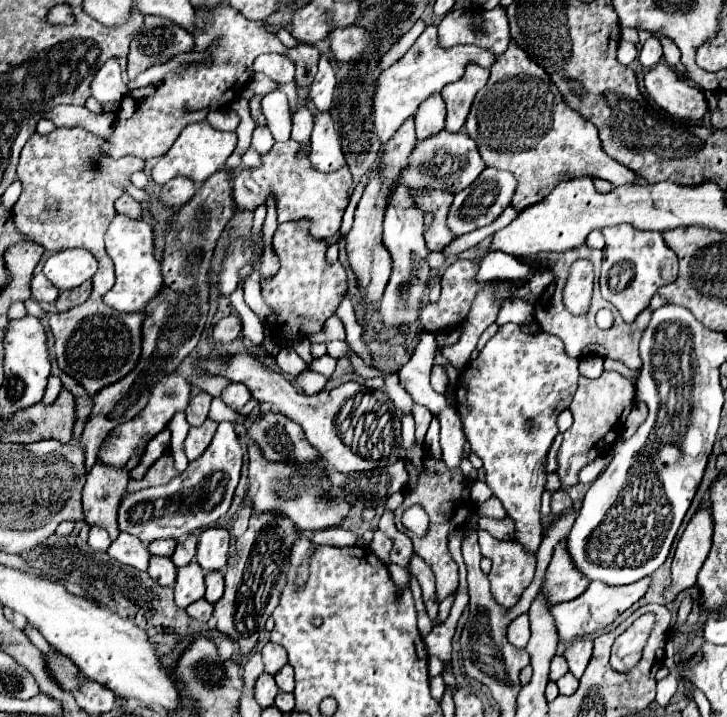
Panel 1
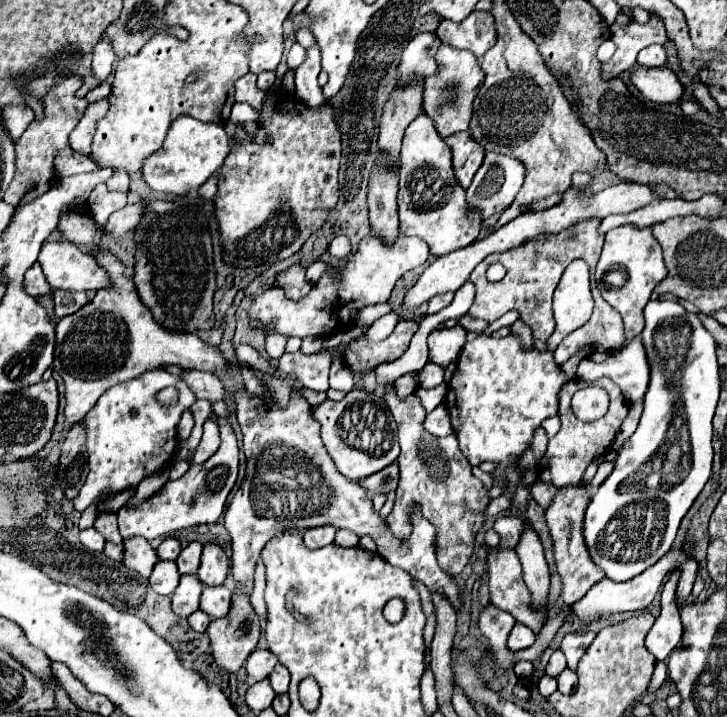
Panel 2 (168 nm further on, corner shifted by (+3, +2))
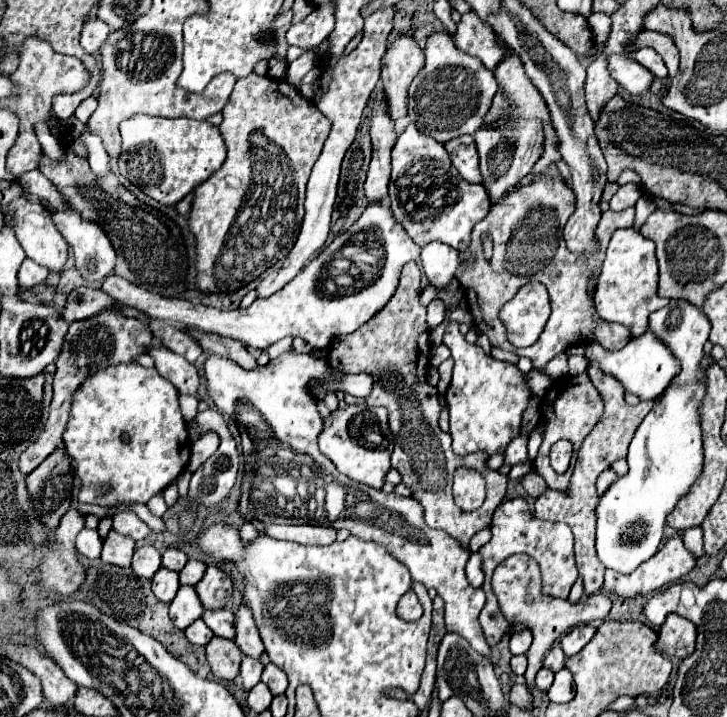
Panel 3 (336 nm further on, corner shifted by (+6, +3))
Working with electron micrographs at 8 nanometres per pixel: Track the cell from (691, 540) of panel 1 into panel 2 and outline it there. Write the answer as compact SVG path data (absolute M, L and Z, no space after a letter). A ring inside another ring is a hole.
M671 574L661 590L661 614L655 620L651 632L645 638L645 648L663 662L679 646L683 636L683 624L679 618L679 608L675 602L675 588L679 574Z

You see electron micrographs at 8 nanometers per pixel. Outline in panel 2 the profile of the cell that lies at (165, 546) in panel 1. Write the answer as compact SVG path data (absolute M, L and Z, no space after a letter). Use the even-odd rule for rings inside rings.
M165 538L157 548L157 556L161 560L177 560L179 552L181 552L181 544L177 538Z

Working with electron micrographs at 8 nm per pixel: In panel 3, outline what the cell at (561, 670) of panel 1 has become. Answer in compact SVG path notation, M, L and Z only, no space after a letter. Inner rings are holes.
M558 645L552 647L552 649L548 651L548 655L544 657L544 667L556 673L556 671L560 671L564 665L566 665L566 655L564 655L564 651L562 651Z

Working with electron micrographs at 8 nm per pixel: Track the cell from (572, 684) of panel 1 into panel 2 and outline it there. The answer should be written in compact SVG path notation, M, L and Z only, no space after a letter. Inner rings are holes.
M565 668L565 670L559 674L557 682L559 682L559 692L561 692L561 694L571 694L573 688L575 688L575 684L577 684L577 674L575 674L573 670Z

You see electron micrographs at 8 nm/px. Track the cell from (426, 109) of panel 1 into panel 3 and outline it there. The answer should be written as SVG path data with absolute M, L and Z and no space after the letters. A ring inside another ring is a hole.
M408 125L396 139L388 191L394 217L420 247L430 241L442 241L460 253L466 251L470 247L474 225L490 211L484 187L466 183L458 171L454 171L446 147L420 133L416 125Z

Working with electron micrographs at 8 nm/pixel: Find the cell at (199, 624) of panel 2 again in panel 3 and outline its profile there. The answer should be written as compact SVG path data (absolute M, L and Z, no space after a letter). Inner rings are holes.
M196 619L190 627L186 627L186 637L188 637L188 641L190 643L194 643L194 645L206 645L210 639L212 639L212 631L206 627L206 623L202 621L202 619Z

